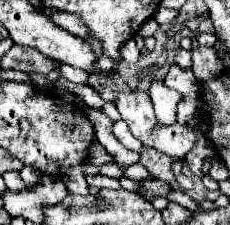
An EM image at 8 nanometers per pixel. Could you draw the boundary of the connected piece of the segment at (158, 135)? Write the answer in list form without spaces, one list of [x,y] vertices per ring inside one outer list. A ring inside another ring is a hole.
[[[120,92],[114,100],[122,120],[130,126],[130,132],[146,146],[152,146],[156,148],[158,152],[162,154],[168,154],[168,156],[174,156],[174,158],[184,158],[192,146],[196,144],[196,134],[194,130],[188,126],[188,124],[172,124],[172,126],[160,126],[156,122],[156,116],[154,116],[154,106],[150,102],[150,96],[146,92]]]

